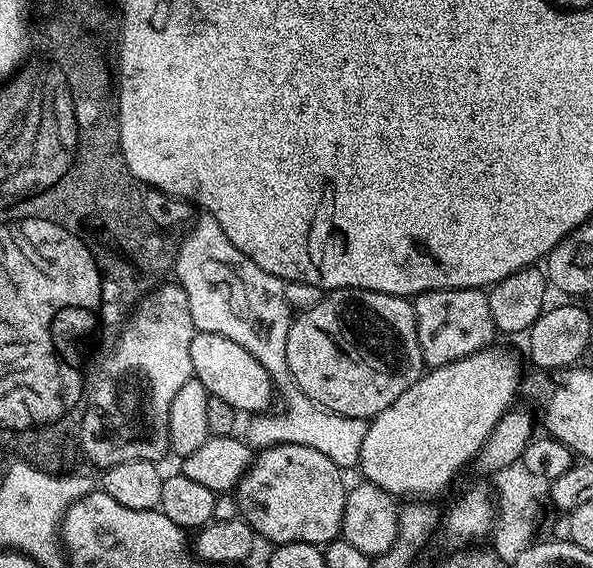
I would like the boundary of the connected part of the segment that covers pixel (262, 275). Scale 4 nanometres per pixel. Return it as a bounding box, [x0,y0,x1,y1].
[173,213,368,471]

